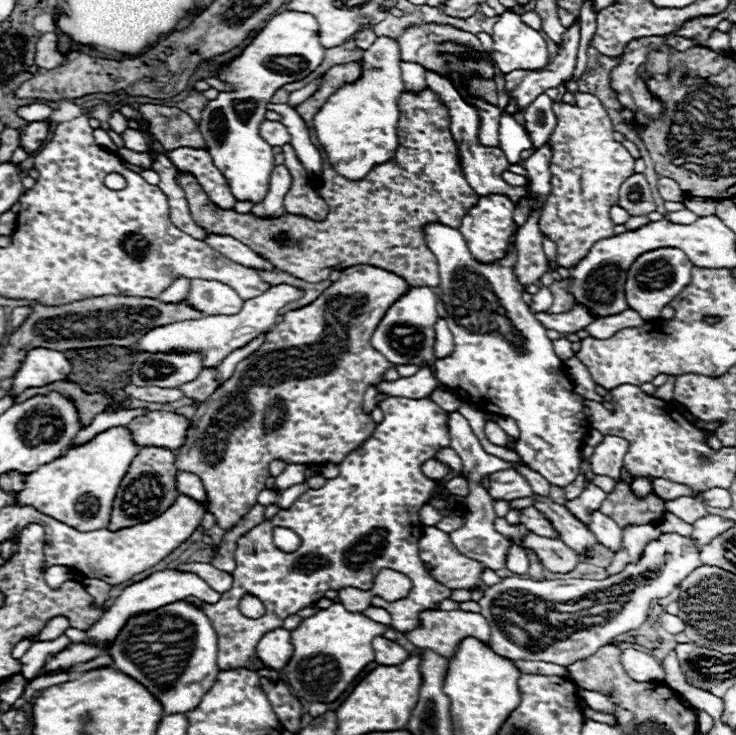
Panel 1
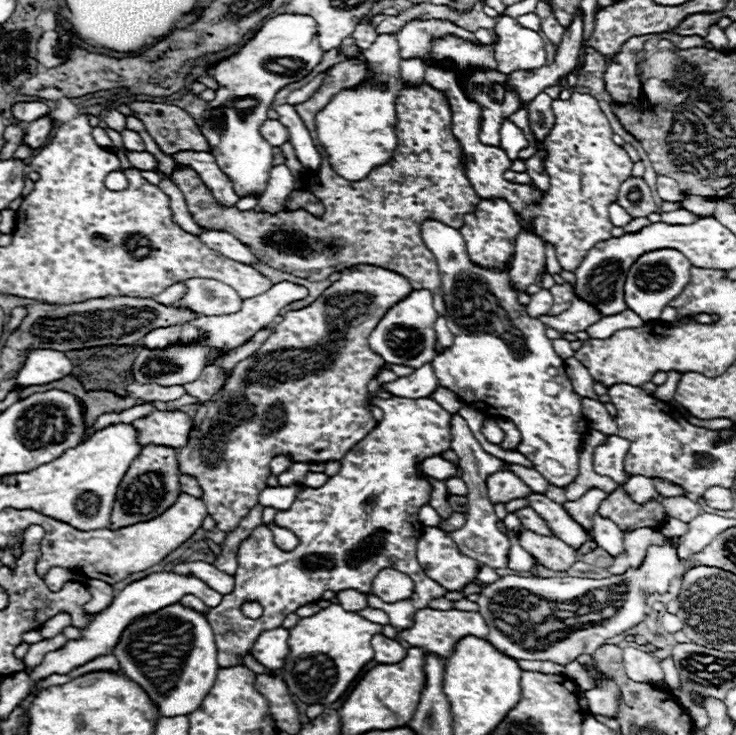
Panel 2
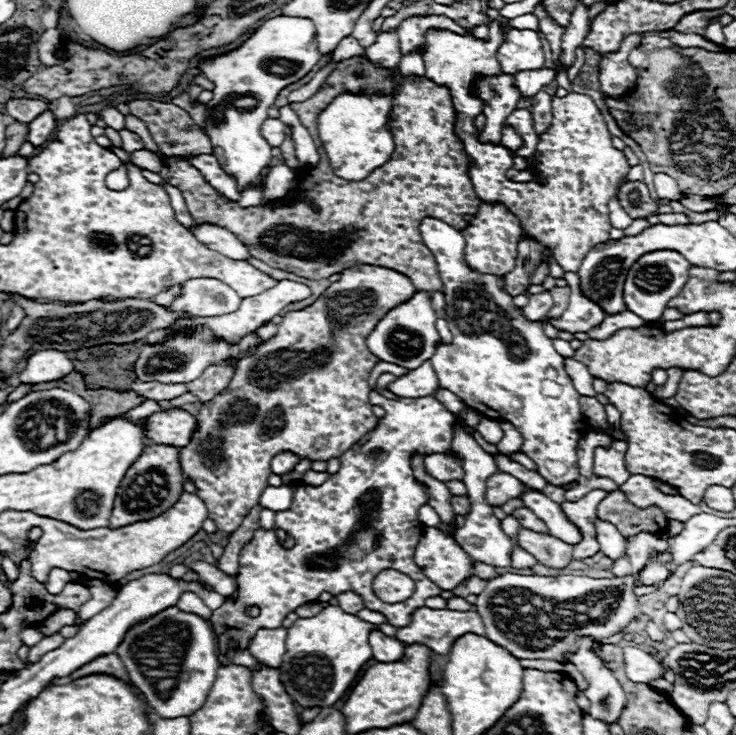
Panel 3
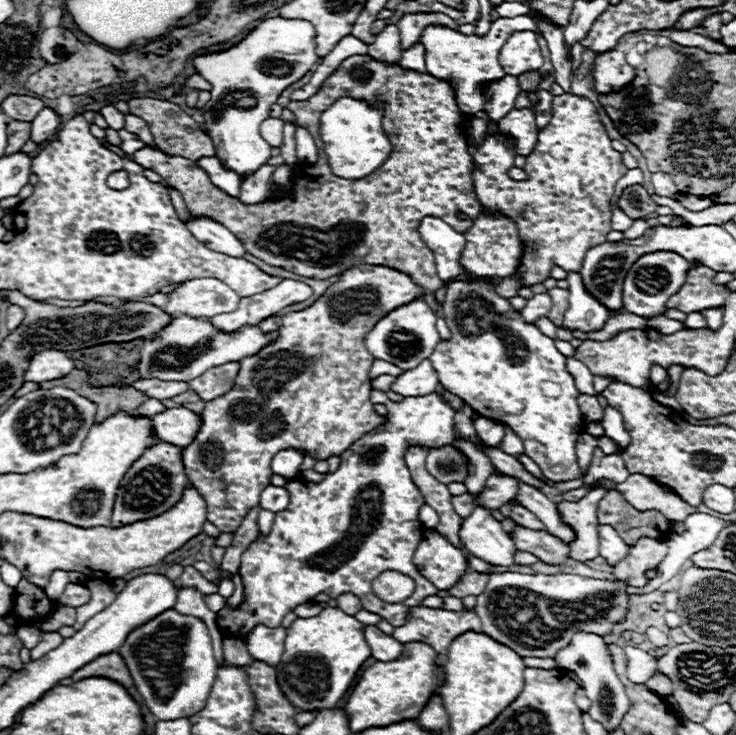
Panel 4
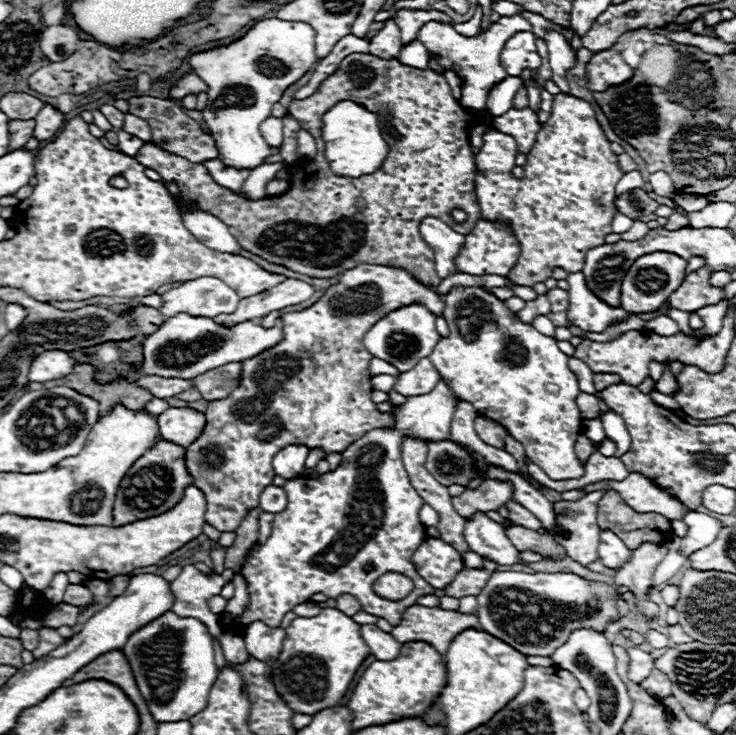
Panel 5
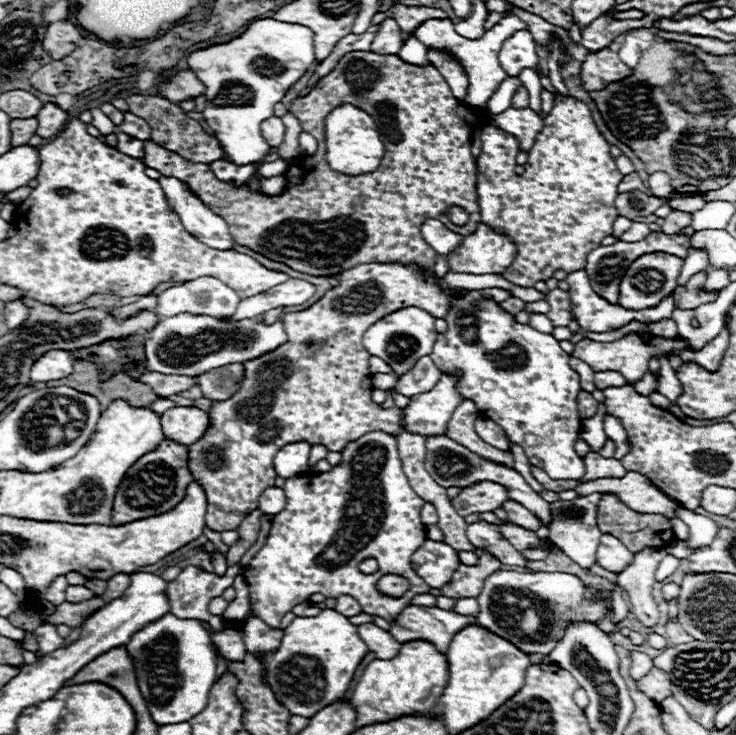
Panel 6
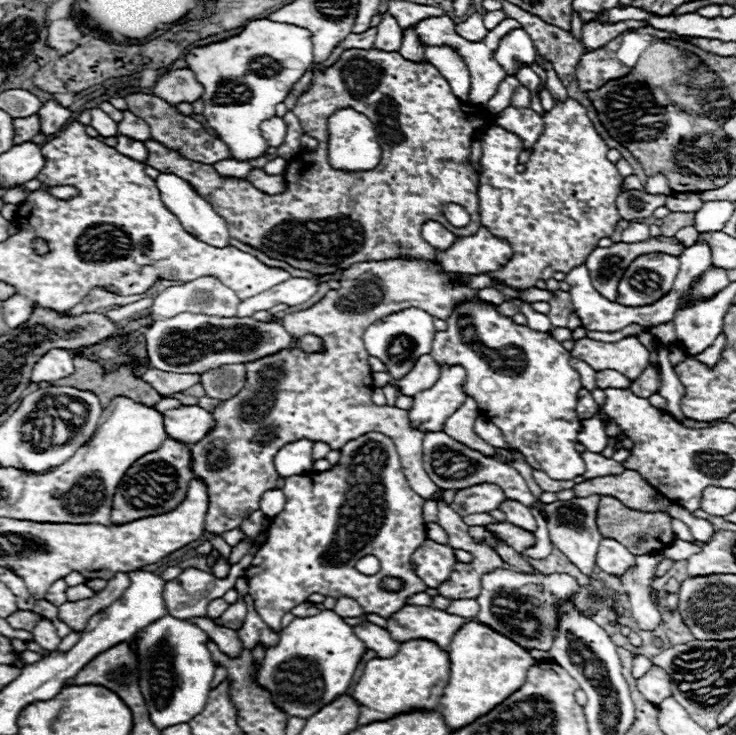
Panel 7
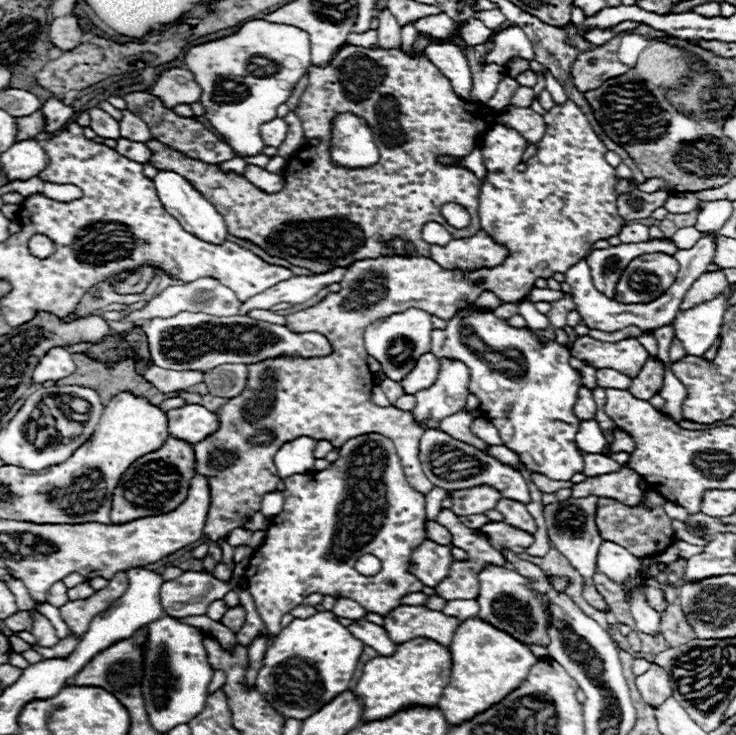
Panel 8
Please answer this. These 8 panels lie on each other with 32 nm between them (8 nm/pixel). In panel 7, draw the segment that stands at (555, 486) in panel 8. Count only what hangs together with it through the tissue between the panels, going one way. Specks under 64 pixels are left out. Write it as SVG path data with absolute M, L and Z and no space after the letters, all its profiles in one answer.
M534 470L532 476L534 476L536 484L538 484L544 492L558 492L558 490L566 490L566 488L572 488L572 486L574 486L572 480L552 480L552 478L548 478L544 472L540 472L540 470Z

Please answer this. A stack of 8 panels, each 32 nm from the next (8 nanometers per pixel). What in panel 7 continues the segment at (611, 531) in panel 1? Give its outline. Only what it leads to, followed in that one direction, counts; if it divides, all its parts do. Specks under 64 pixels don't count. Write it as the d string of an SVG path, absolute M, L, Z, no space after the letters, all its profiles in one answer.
M602 538L600 542L600 552L596 558L596 566L602 572L608 572L616 578L624 576L630 568L636 566L636 556L630 554L622 544L618 544L616 540L608 540Z

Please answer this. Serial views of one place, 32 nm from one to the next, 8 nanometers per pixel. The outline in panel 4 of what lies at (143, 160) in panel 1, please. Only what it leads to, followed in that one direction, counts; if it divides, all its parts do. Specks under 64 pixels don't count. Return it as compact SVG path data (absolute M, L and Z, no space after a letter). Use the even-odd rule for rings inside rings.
M354 54L324 80L314 96L302 102L290 102L288 110L296 116L298 124L314 136L318 160L314 164L300 162L296 166L304 180L310 178L314 182L312 186L290 188L286 196L276 200L244 204L216 188L208 180L208 174L194 162L164 154L158 148L144 146L132 160L158 172L164 184L178 188L192 214L206 214L220 220L244 244L246 252L262 258L266 264L282 266L294 274L318 280L342 274L358 264L380 264L408 272L416 284L430 292L438 290L442 280L436 274L432 250L420 238L420 220L424 216L442 218L456 232L464 234L480 214L480 202L472 182L474 160L460 130L466 116L458 110L448 82L428 72L420 74L404 70L398 64L374 60L368 54ZM344 96L368 104L382 102L382 128L392 144L388 160L376 172L360 180L334 176L320 140L320 114ZM456 212L464 212L468 218L458 220Z

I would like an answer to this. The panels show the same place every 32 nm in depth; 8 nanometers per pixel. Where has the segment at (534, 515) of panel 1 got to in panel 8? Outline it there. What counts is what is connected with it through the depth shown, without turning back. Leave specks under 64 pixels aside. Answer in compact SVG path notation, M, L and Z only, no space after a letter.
M502 498L502 500L496 504L496 510L504 516L502 522L506 522L508 526L520 528L520 530L524 530L524 532L528 532L528 534L534 534L534 532L536 532L536 522L534 522L534 518L530 516L530 512L526 510L526 506L524 506L522 502Z

